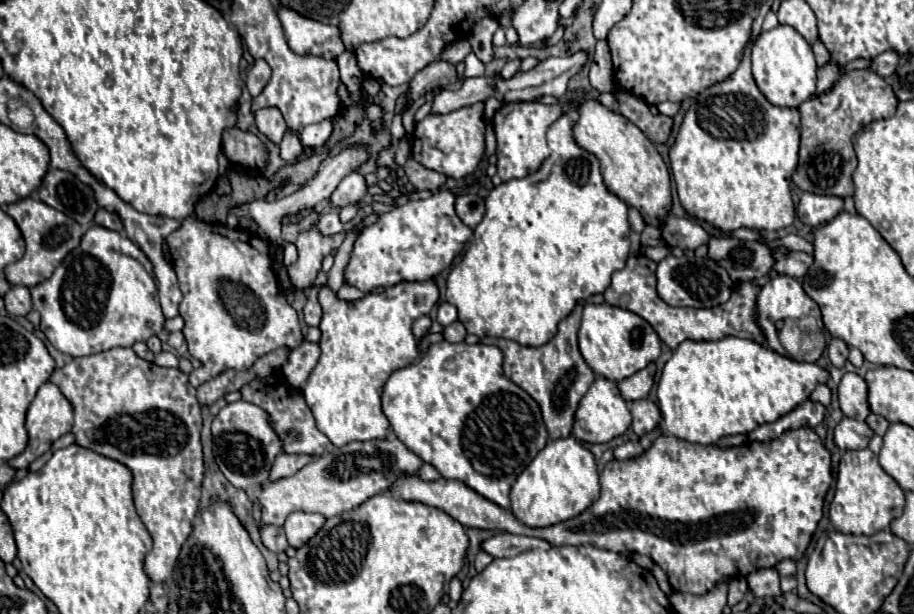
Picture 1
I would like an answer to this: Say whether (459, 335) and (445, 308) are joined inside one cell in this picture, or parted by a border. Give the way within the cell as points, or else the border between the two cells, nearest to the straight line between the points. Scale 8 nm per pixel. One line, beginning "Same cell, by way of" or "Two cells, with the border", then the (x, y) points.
Two cells, with the border (444, 328), (454, 323), (454, 321), (458, 320)

